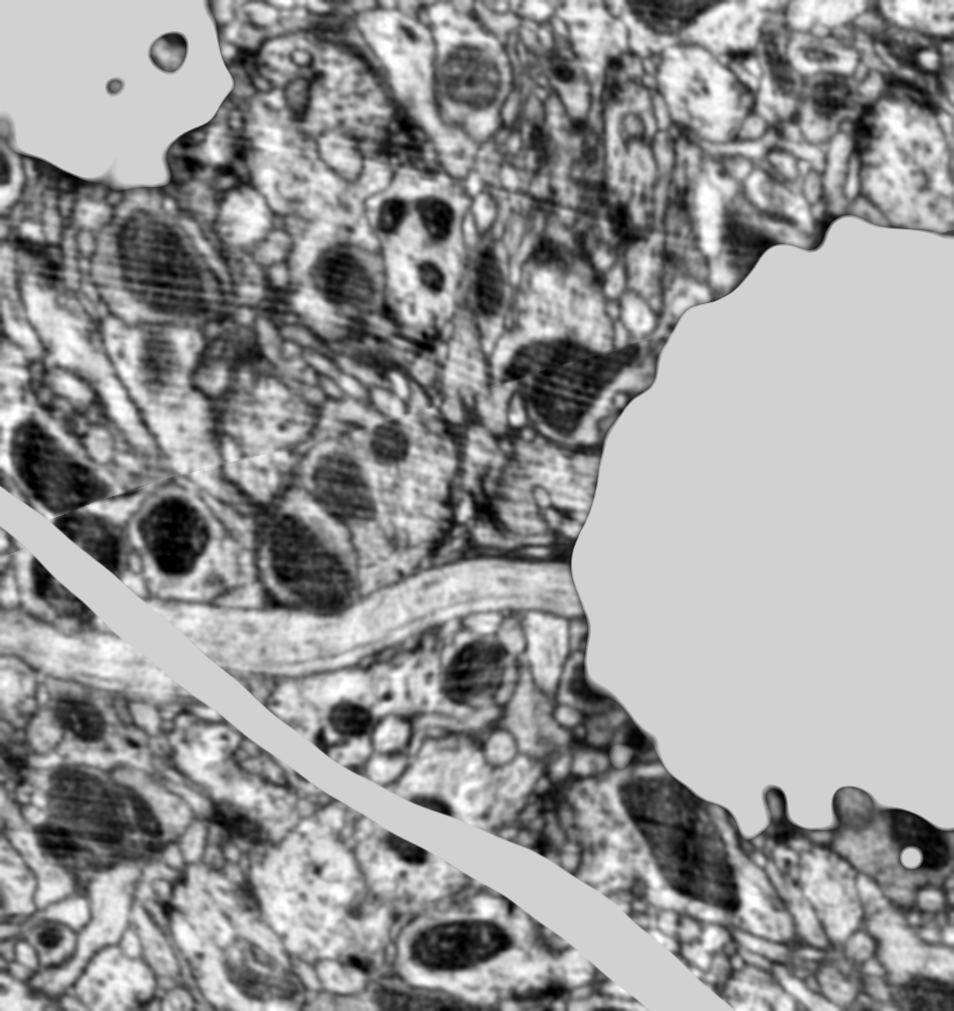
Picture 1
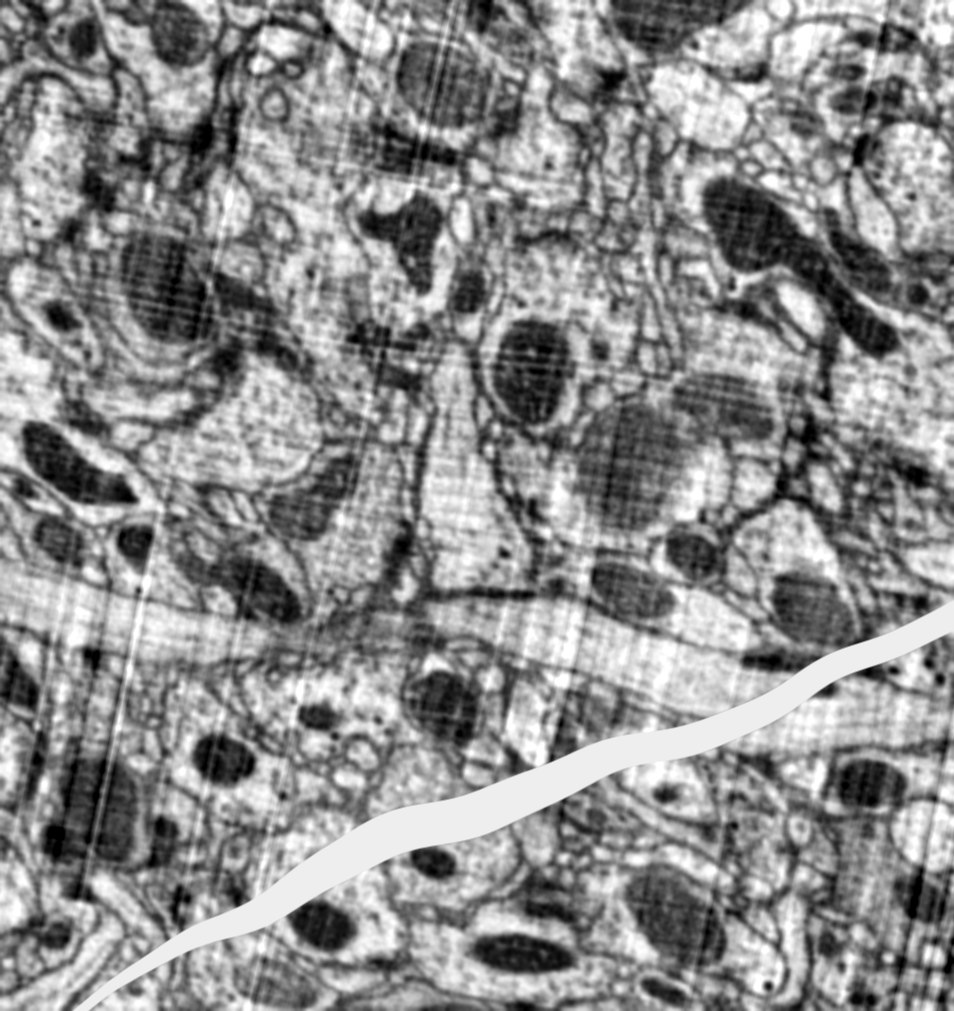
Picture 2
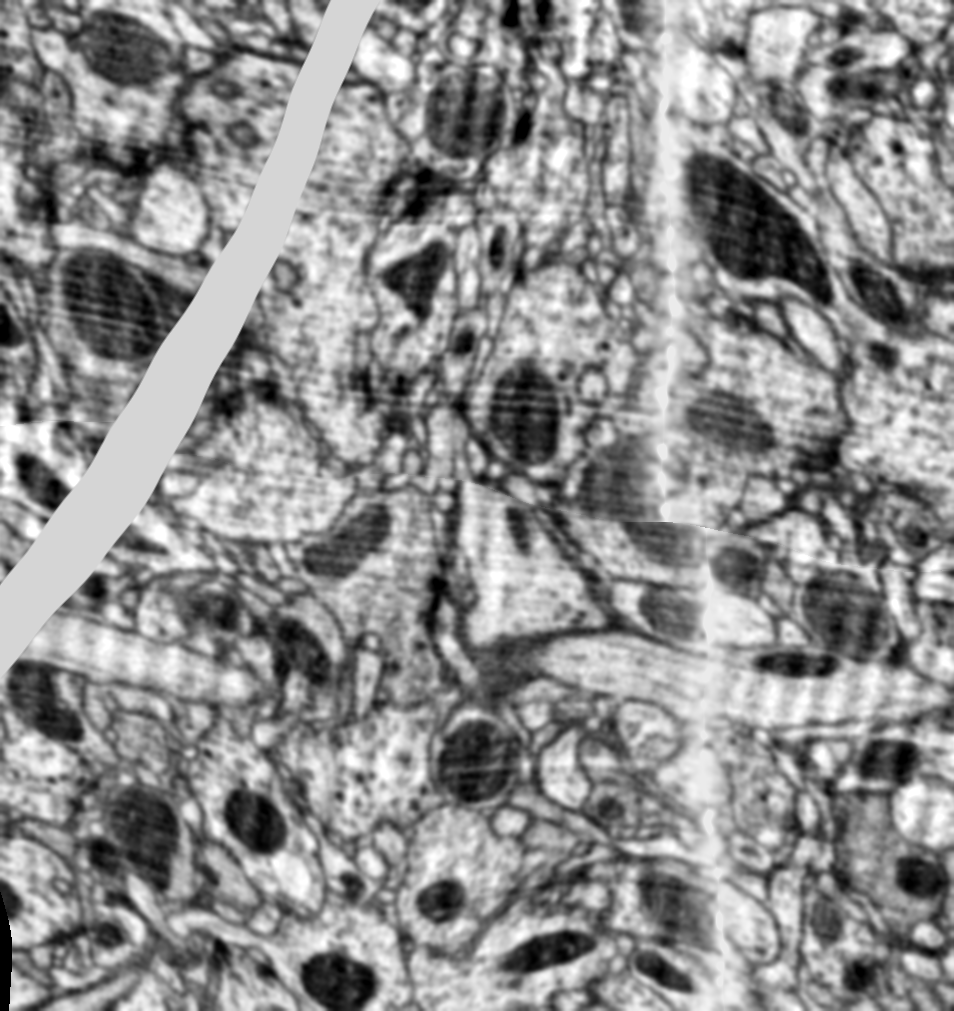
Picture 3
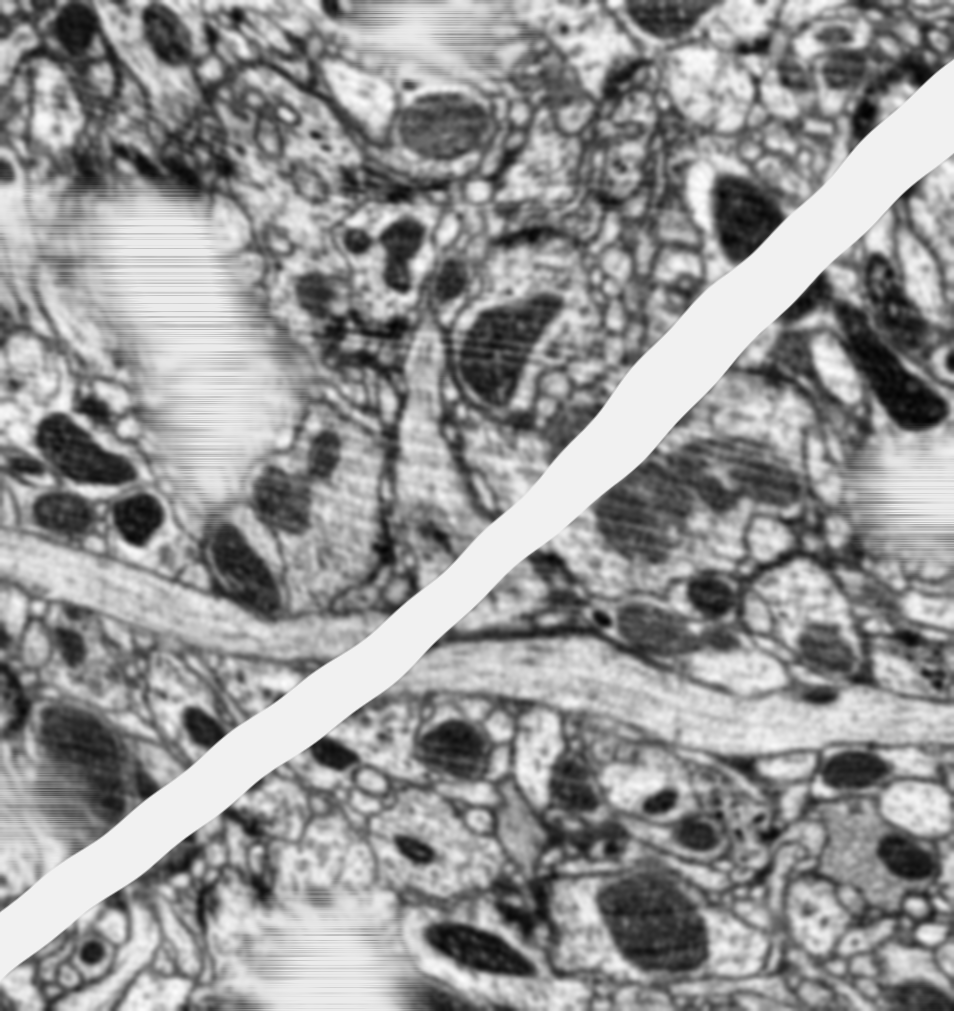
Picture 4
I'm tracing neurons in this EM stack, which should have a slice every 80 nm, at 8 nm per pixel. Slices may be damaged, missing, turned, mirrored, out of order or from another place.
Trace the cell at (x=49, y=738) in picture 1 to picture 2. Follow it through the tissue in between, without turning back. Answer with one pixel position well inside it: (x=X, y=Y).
(x=60, y=691)

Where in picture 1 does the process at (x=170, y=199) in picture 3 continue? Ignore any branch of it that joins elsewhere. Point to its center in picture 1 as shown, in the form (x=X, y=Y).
(x=245, y=218)

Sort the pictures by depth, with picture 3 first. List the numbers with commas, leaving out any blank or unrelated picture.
3, 2, 4, 1

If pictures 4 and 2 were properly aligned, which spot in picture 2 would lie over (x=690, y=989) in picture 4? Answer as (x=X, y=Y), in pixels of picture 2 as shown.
(x=710, y=991)

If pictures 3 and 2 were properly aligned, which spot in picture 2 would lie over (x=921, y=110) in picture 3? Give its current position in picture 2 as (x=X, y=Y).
(x=941, y=115)

